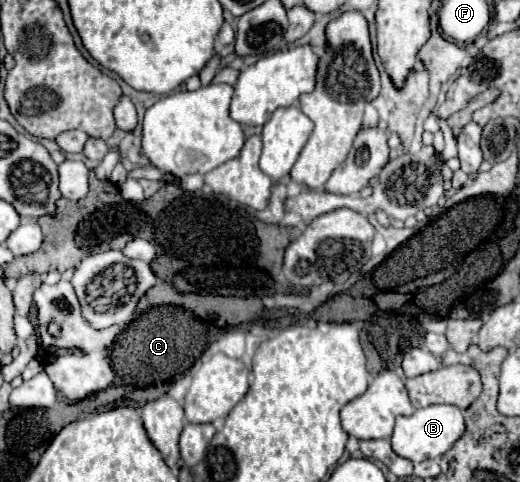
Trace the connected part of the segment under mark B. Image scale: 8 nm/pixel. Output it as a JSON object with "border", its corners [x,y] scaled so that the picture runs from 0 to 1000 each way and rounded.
{"border":[[[823,842],[823,846],[796,846],[792,863],[765,863],[758,900],[754,900],[754,929],[765,946],[785,950],[788,959],[812,959],[819,950],[842,950],[862,938],[873,917],[896,896],[888,851],[877,842]]]}

